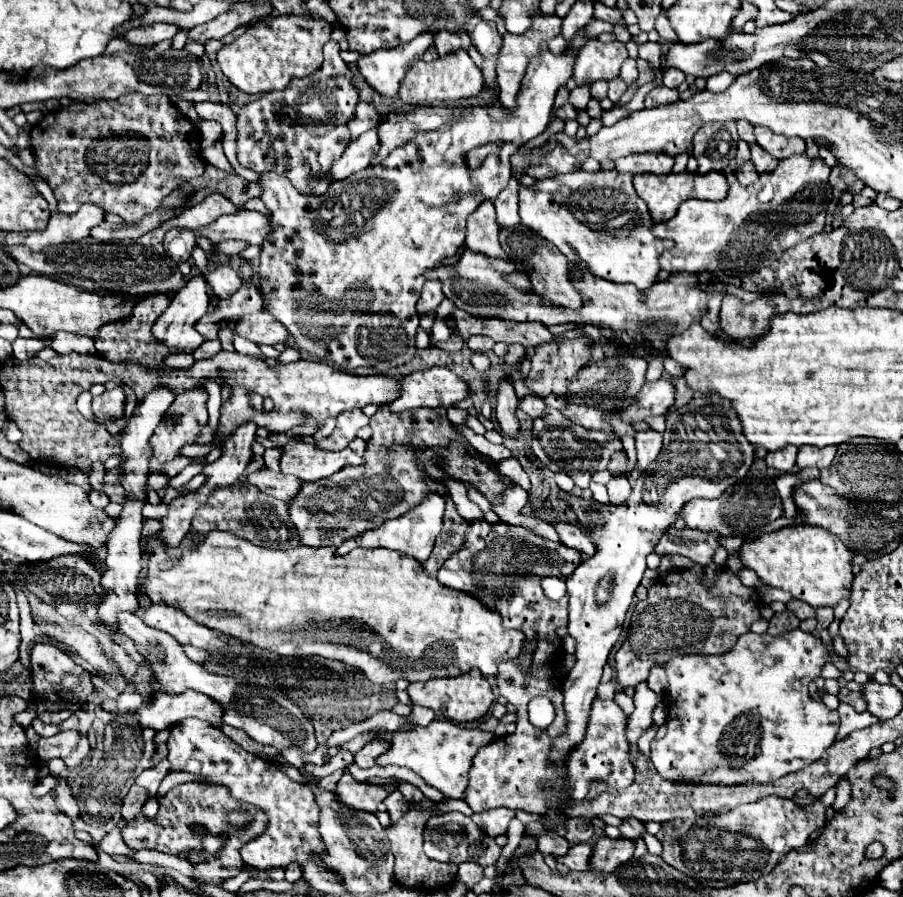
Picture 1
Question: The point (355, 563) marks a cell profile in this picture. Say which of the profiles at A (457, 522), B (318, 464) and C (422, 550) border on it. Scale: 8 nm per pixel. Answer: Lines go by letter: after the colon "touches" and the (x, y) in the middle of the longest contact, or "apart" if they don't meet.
A: touches (427, 573)
B: apart
C: touches (379, 547)

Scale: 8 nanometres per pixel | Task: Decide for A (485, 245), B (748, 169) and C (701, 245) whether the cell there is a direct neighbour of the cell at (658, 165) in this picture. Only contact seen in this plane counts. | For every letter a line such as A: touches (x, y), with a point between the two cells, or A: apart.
A: apart
B: apart
C: apart

